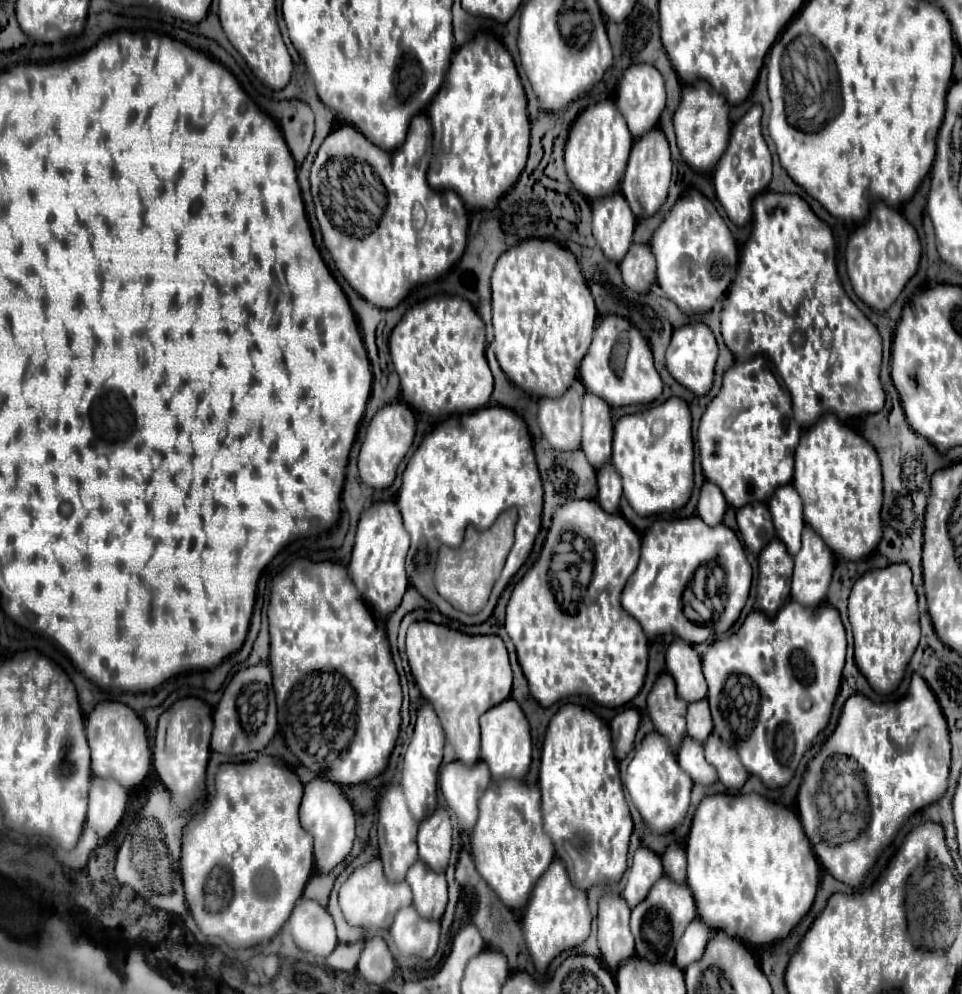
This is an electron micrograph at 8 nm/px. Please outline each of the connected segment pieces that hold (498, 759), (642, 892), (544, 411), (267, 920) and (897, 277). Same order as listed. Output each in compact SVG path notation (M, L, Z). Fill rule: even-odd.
M513 698L493 706L481 716L481 760L489 766L495 782L523 780L531 766L531 734L529 722Z
M639 848L633 856L633 864L629 870L629 878L627 878L627 886L623 890L623 898L625 902L635 908L639 902L643 902L643 898L647 898L651 886L663 876L663 866L661 866L661 858L651 852L649 848Z
M569 388L563 398L541 398L537 422L553 450L577 450L581 446L581 396Z
M259 756L255 762L245 766L221 766L215 778L217 794L205 804L205 810L195 814L195 818L183 830L183 850L181 850L181 874L185 886L187 906L205 936L217 936L225 940L231 948L249 948L271 940L281 926L287 922L295 902L303 894L303 888L313 870L313 842L311 836L299 824L299 802L303 796L303 784L297 774L289 770L283 762L271 756ZM215 866L231 866L235 894L231 904L217 914L205 909L205 882Z
M877 202L865 224L851 234L845 260L855 294L871 310L885 312L895 304L905 284L915 276L921 260L921 242L915 228L899 212Z

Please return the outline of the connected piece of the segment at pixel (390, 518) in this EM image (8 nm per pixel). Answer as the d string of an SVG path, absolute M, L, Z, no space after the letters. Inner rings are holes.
M393 502L373 504L361 514L353 556L349 564L349 576L355 582L363 600L375 610L375 614L389 616L397 610L403 600L403 594L409 586L405 574L405 556L409 550L409 534L403 528L401 514Z

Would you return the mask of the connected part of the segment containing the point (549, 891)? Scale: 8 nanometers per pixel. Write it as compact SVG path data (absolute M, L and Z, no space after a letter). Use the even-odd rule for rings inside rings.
M555 858L553 864L547 868L547 874L543 874L543 878L539 878L539 882L535 884L531 902L527 904L527 910L523 914L523 936L535 968L541 974L545 974L555 956L583 944L589 932L591 932L591 914L587 906L587 894L571 886L563 862Z

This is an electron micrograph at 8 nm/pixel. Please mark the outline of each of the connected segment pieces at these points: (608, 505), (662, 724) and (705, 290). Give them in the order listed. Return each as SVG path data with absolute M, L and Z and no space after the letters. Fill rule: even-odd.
M613 464L603 466L603 470L597 470L597 484L599 484L599 494L597 494L599 506L609 514L619 514L621 478L615 472Z
M661 674L647 696L647 712L655 730L669 740L671 750L677 754L685 738L685 712L687 702L677 698L671 674Z
M691 190L675 202L653 234L651 252L657 258L657 284L687 316L711 312L715 302L729 290L739 264L739 250L727 224L715 206L697 190Z

